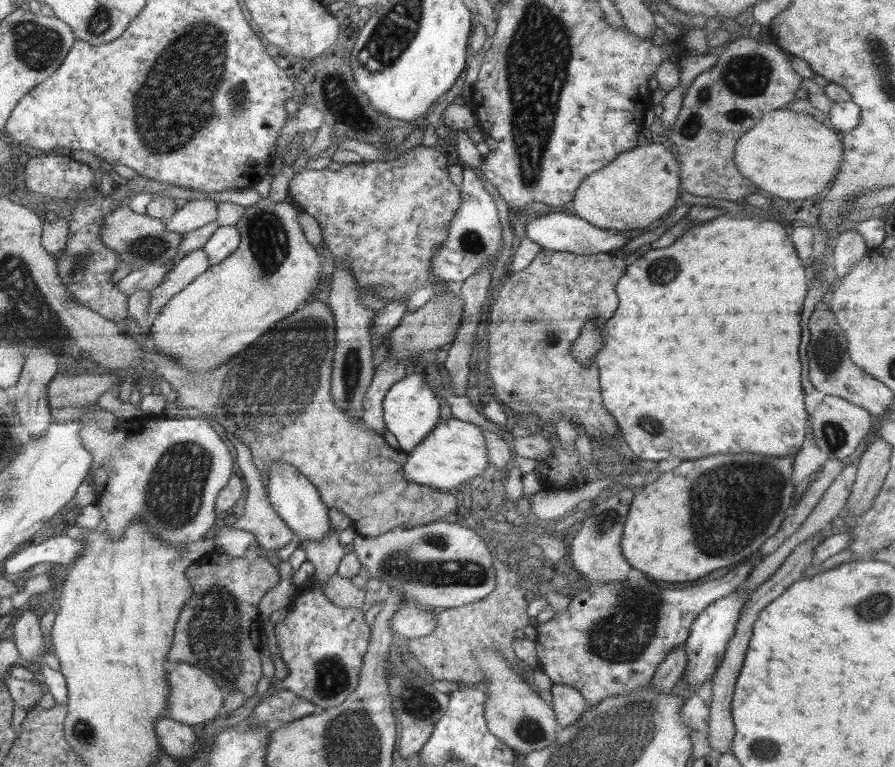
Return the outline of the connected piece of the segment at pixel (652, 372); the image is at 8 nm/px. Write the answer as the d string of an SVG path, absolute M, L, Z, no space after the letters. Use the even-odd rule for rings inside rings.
M724 214L693 226L692 230L686 232L686 236L682 234L680 240L676 239L672 246L650 249L639 259L633 258L628 261L626 271L615 288L618 308L612 318L600 325L603 347L595 356L595 363L599 368L602 402L608 412L616 418L630 450L643 463L656 463L670 456L687 461L702 458L708 454L724 454L724 452L756 452L756 454L782 457L795 455L800 450L806 436L808 411L804 410L804 390L800 384L802 374L800 374L798 344L800 344L800 328L802 328L800 314L802 314L804 298L808 294L806 290L808 279L804 268L800 266L799 256L788 234L785 222L772 222L768 218L765 220L728 218Z

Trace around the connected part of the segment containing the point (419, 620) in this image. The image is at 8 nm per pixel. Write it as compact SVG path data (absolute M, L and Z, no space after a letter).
M421 605L404 607L395 612L391 620L391 629L406 638L426 636L435 629L435 611L423 610Z

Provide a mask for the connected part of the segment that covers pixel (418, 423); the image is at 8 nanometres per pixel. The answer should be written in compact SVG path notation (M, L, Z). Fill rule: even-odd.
M413 373L395 382L386 393L383 401L383 419L387 429L399 442L399 450L407 454L420 444L441 420L441 400L432 391L422 375Z

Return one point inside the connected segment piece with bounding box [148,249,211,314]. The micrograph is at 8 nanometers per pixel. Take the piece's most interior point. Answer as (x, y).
(186, 269)

